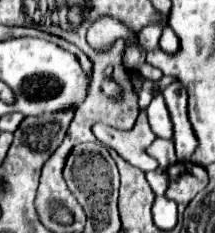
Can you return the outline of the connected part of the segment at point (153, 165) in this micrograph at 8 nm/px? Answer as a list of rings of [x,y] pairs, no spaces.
[[[140,111],[138,121],[130,131],[118,131],[104,123],[96,123],[92,127],[92,133],[102,145],[114,149],[122,159],[126,159],[140,171],[154,171],[160,167],[158,161],[146,153],[150,143],[156,139],[156,135],[148,125],[146,111]]]

